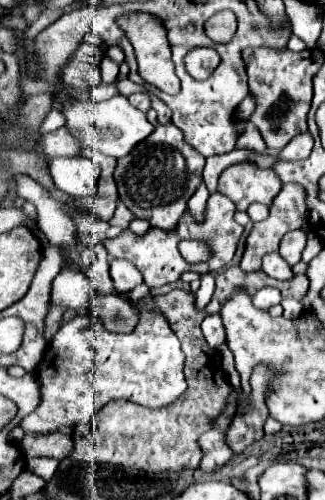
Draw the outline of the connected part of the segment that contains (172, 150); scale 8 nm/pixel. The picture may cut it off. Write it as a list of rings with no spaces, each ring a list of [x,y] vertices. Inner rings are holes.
[[[173,124],[157,126],[147,140],[135,146],[133,152],[117,160],[115,184],[119,190],[119,200],[133,212],[135,218],[143,218],[157,228],[171,230],[185,212],[187,200],[201,184],[203,166],[205,158],[183,140],[179,128]]]

